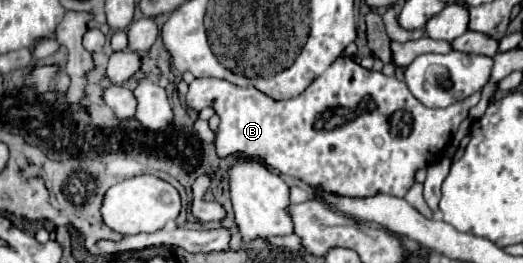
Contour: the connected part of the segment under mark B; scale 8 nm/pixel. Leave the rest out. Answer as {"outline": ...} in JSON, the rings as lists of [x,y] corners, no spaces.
{"outline":[[[346,55],[338,57],[306,91],[286,101],[274,101],[254,87],[238,87],[222,79],[194,79],[186,93],[190,109],[200,111],[212,107],[220,117],[214,141],[220,157],[256,157],[282,175],[296,177],[320,191],[346,197],[370,197],[378,193],[404,197],[414,185],[416,171],[428,167],[444,153],[458,125],[478,101],[480,93],[474,93],[446,109],[430,109],[410,93],[404,81],[386,77],[380,71],[364,69]]]}

